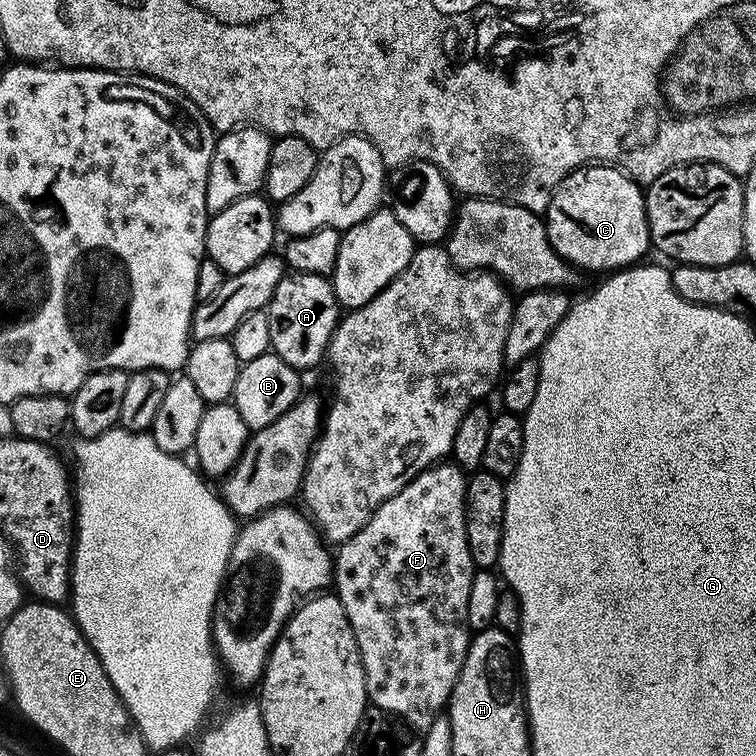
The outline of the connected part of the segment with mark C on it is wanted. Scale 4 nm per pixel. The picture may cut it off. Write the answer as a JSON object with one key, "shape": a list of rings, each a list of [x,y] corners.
{"shape":[[[585,166],[571,172],[552,195],[546,223],[554,250],[577,270],[611,274],[639,265],[650,252],[644,192],[619,168]]]}

